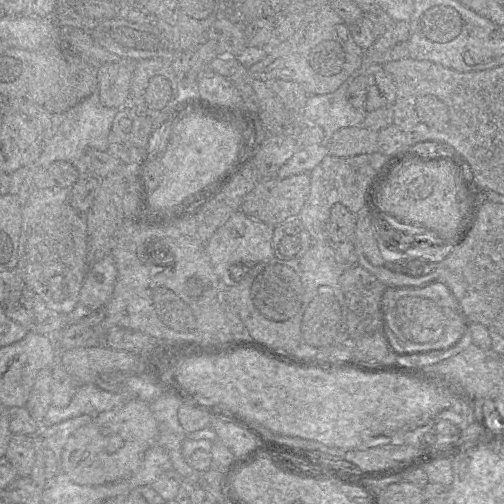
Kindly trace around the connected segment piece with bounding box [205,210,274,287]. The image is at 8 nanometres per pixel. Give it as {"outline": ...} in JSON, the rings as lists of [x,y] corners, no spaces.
{"outline":[[[240,210],[230,218],[205,243],[214,273],[218,276],[223,287],[232,287],[241,282],[231,281],[227,276],[227,268],[234,263],[256,265],[274,258],[272,248],[273,226],[254,220]]]}

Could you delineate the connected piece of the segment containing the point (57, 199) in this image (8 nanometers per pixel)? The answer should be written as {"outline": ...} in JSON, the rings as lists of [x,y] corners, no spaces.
{"outline":[[[69,188],[34,190],[22,208],[21,234],[17,250],[15,271],[23,282],[55,313],[74,315],[79,293],[87,274],[87,226],[85,215],[79,214],[70,204]]]}

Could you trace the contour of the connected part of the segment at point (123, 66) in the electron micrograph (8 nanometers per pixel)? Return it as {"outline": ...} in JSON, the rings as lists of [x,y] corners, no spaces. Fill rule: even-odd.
{"outline":[[[123,59],[98,69],[98,93],[104,106],[119,109],[124,105],[135,63]]]}

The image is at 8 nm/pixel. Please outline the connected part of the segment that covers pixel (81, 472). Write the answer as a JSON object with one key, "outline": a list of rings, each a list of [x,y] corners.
{"outline":[[[137,398],[103,411],[71,434],[61,453],[61,470],[74,483],[102,485],[132,476],[139,468],[146,450],[157,441],[158,423],[150,404]]]}

